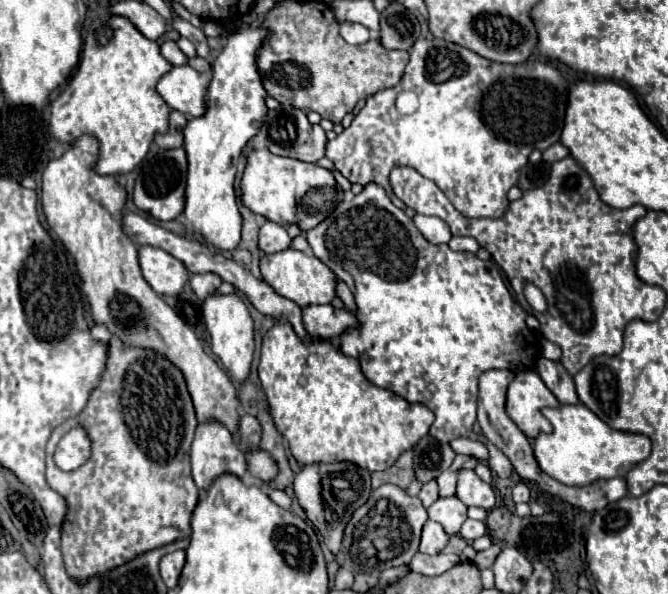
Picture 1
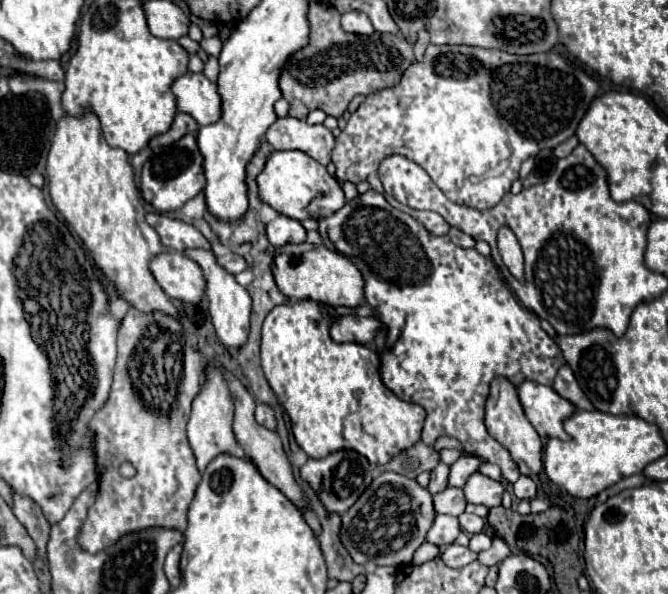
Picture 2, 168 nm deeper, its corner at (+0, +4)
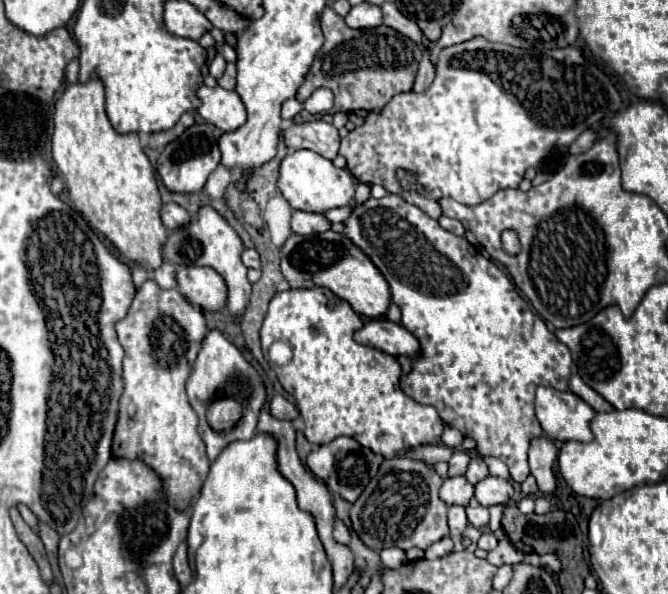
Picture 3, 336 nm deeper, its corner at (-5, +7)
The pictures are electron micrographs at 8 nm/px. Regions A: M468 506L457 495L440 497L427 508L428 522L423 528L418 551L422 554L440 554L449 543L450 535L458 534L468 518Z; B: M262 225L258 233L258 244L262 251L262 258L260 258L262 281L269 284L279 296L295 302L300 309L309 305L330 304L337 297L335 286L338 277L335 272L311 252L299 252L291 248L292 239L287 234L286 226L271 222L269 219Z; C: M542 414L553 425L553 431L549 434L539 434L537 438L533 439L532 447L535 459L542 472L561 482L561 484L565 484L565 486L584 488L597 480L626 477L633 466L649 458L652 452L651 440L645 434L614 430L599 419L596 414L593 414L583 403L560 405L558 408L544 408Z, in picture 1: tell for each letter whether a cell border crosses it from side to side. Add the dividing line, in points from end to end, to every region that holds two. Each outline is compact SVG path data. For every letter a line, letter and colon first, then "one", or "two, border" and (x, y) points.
A: two, border (428, 520), (433, 519), (436, 521), (449, 535)
B: two, border (290, 247), (276, 251), (262, 254)
C: one

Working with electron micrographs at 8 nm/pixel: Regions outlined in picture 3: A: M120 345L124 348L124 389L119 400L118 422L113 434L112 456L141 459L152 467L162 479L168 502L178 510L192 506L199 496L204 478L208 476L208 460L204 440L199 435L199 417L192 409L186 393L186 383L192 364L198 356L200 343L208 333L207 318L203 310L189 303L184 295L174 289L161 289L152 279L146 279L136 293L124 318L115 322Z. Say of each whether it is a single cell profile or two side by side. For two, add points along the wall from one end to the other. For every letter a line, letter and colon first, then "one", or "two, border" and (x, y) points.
A: one

